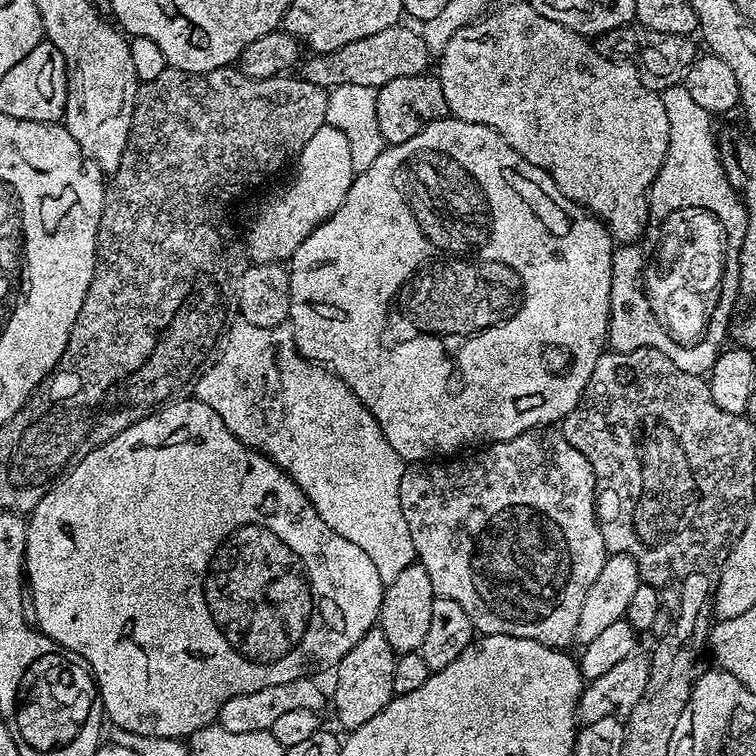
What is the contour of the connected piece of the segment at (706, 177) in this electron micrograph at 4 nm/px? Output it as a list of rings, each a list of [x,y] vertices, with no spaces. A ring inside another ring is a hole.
[[[683,83],[663,89],[662,99],[669,116],[673,117],[670,122],[670,146],[662,162],[662,170],[658,170],[652,188],[648,191],[648,222],[658,220],[672,208],[684,204],[714,208],[720,226],[726,230],[722,244],[729,250],[735,249],[740,241],[746,238],[748,215],[741,193],[737,192],[724,173],[724,166],[720,161],[718,134],[716,130],[712,130],[713,113],[701,112],[698,102],[690,98],[690,90]],[[679,116],[697,116],[700,120],[680,128],[680,120],[676,119]]]

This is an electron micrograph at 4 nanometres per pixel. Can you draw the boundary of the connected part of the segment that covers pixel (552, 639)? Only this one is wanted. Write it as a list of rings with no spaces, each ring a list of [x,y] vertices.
[[[552,426],[531,428],[518,434],[518,438],[488,444],[479,450],[472,450],[455,458],[433,458],[409,463],[402,474],[400,505],[402,518],[406,518],[406,526],[410,526],[410,538],[414,542],[416,560],[424,567],[426,574],[430,574],[430,582],[437,596],[454,598],[454,602],[458,602],[458,606],[462,606],[462,610],[470,614],[470,622],[477,633],[486,636],[526,638],[544,644],[548,648],[561,650],[567,649],[567,644],[576,640],[576,627],[582,614],[582,602],[586,602],[590,586],[598,582],[598,574],[602,574],[602,566],[610,553],[602,542],[602,530],[596,520],[596,479],[592,464],[578,450],[574,450],[570,442],[566,442],[563,431]]]

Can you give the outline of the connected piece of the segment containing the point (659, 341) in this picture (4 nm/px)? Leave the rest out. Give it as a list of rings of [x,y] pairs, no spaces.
[[[641,240],[624,242],[612,254],[612,281],[610,282],[610,314],[608,315],[607,338],[611,351],[629,352],[639,348],[653,348],[662,354],[666,354],[666,358],[670,358],[670,362],[674,362],[674,366],[678,366],[678,370],[686,370],[695,376],[711,372],[717,356],[720,355],[725,347],[724,336],[726,340],[730,332],[730,310],[735,306],[736,300],[738,301],[737,293],[733,291],[733,281],[729,279],[726,282],[722,282],[722,288],[720,288],[722,294],[720,294],[720,302],[718,302],[716,326],[710,330],[708,342],[704,346],[700,346],[700,348],[686,348],[684,340],[674,338],[674,344],[672,344],[660,330],[646,330],[646,326],[642,326],[642,314],[634,314],[634,307],[637,301],[638,248],[642,248]]]

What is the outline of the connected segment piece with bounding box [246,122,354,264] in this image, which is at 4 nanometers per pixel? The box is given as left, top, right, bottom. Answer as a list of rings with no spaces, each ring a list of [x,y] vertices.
[[[326,122],[302,146],[294,161],[296,177],[281,192],[276,192],[256,212],[248,224],[246,256],[253,264],[278,264],[291,261],[294,250],[310,238],[312,231],[342,206],[350,190],[354,173],[350,166],[350,142],[342,130],[332,128]]]

